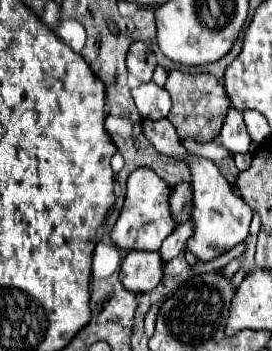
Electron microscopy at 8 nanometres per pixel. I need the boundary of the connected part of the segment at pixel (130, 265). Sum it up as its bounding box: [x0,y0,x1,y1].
[120,251,164,293]

